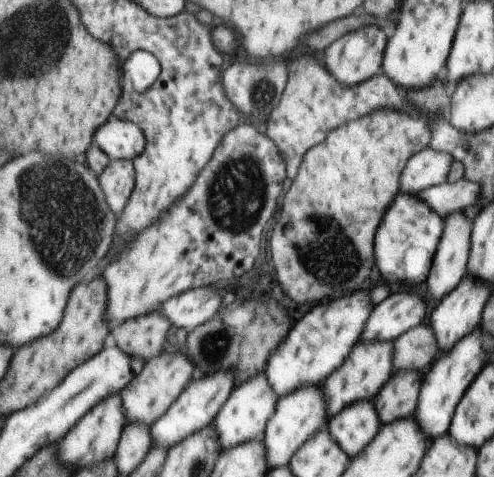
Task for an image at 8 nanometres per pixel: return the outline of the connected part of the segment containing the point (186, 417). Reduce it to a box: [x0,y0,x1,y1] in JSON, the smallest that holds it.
[150,371,237,449]

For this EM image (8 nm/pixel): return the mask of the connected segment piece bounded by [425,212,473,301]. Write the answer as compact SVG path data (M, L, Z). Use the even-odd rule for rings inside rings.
M449 212L445 216L443 238L425 280L433 300L444 298L464 277L472 224L472 218L467 218L463 212Z

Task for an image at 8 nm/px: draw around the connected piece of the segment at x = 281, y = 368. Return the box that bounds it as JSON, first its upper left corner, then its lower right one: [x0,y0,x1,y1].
[265,292,370,399]

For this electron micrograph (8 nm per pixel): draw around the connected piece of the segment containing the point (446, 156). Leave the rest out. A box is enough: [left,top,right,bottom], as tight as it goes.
[401,147,453,194]

